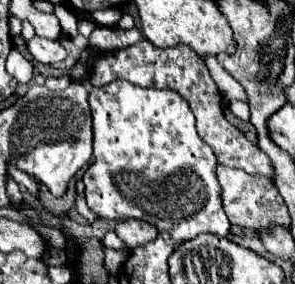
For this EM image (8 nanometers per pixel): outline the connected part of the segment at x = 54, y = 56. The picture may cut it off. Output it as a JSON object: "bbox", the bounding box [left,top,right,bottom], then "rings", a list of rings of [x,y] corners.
{"bbox":[27,36,67,64],"rings":[[[33,36],[33,38],[27,42],[27,48],[29,48],[31,56],[33,56],[37,62],[43,62],[43,64],[57,64],[57,62],[61,62],[61,60],[67,58],[65,48],[63,48],[59,42],[45,40],[45,38],[41,38],[41,36]]]}

